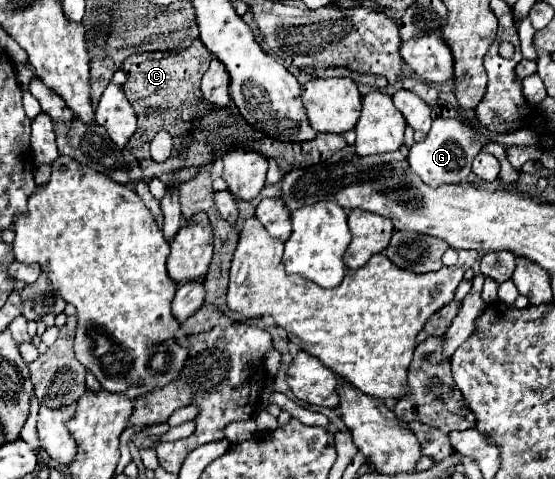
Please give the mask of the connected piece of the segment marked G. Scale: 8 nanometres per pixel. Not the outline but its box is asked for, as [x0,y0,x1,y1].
[407,118,487,186]

